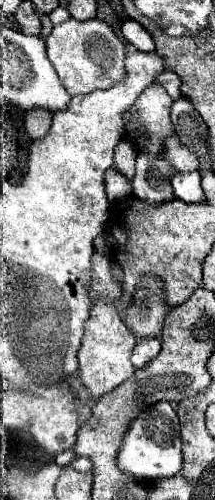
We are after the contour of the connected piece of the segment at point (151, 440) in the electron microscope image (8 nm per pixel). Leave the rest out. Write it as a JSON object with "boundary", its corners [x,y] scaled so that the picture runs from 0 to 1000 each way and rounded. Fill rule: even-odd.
{"boundary":[[[744,802],[688,814],[688,822],[670,822],[660,834],[605,846],[605,858],[586,862],[558,906],[549,906],[549,930],[577,942],[614,946],[623,954],[679,958],[679,962],[809,954],[847,938],[837,842],[781,802]]]}

